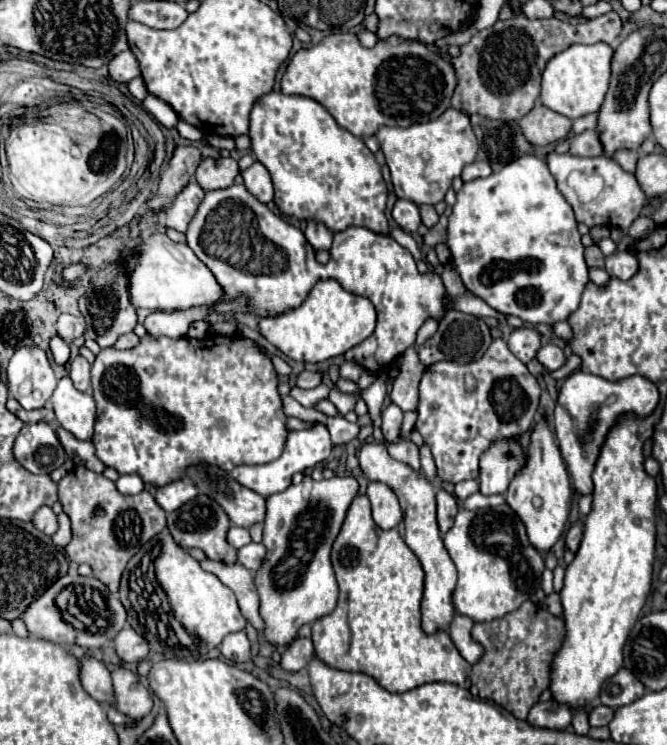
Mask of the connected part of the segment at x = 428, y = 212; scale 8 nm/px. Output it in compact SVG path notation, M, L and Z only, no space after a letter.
M420 205L420 215L422 215L422 223L426 227L432 227L438 223L438 213L432 205Z

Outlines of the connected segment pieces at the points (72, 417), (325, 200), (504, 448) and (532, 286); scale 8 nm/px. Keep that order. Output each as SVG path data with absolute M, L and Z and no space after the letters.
M62 377L54 395L52 407L58 423L80 441L92 441L96 405L92 395L78 391L70 377Z
M278 91L260 97L250 113L250 139L254 157L272 175L274 203L282 213L298 219L322 221L332 233L358 225L374 233L390 235L390 227L384 215L388 189L382 179L380 165L364 141L342 129L318 101L300 95L284 95Z
M504 439L494 443L480 457L480 493L496 495L506 493L516 471L526 463L526 449L518 439Z
M534 155L512 161L502 171L484 179L474 179L462 185L456 193L456 205L448 217L448 247L452 263L460 273L466 289L486 301L492 309L520 317L524 323L548 323L568 321L580 305L580 297L590 283L588 265L584 261L584 245L576 227L574 211L562 193L558 193L556 181L544 159Z

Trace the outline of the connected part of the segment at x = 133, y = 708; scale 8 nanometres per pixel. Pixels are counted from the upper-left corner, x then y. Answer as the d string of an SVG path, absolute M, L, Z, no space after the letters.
M118 667L112 671L112 683L114 683L114 705L120 713L128 715L130 719L140 719L152 709L152 697L148 689L140 683L138 675L132 671Z

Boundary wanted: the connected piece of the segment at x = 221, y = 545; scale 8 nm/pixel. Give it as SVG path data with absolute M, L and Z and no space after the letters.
M202 493L194 501L188 501L178 511L168 515L168 529L174 537L174 541L182 547L198 547L210 559L216 559L216 561L226 561L226 563L236 561L236 549L230 547L226 541L226 533L230 529L230 519L226 517L224 509L214 499L210 499Z

